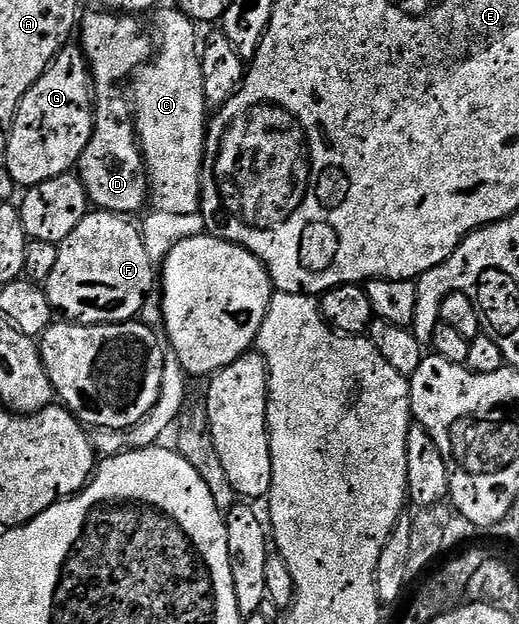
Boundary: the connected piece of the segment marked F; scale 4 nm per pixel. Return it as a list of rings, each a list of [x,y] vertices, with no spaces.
[[[90,211],[60,245],[58,264],[43,287],[54,309],[65,315],[62,317],[78,324],[128,324],[140,317],[137,315],[144,310],[149,291],[155,288],[155,257],[143,242],[142,229],[129,220],[132,219],[120,212]]]

